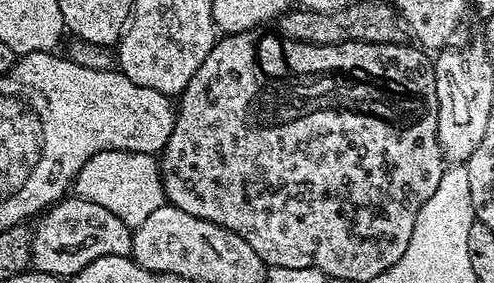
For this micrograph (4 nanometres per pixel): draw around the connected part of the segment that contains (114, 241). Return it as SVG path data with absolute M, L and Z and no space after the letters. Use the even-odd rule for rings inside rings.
M68 195L51 206L39 221L40 226L35 226L32 234L32 245L38 245L38 239L68 239L68 243L72 243L76 251L84 251L84 261L88 265L94 263L94 259L102 259L106 255L127 257L131 254L133 230L126 223L122 223L118 215L106 211L106 207L98 207L98 203L90 203L81 197Z

